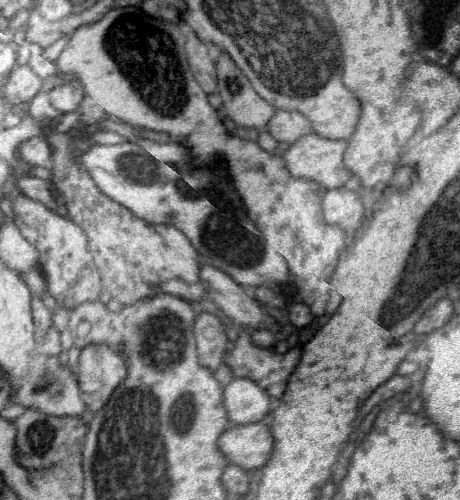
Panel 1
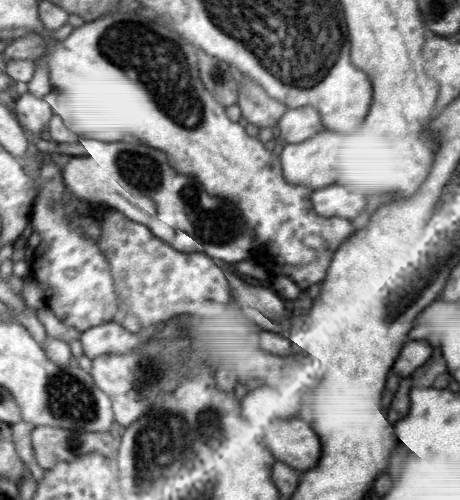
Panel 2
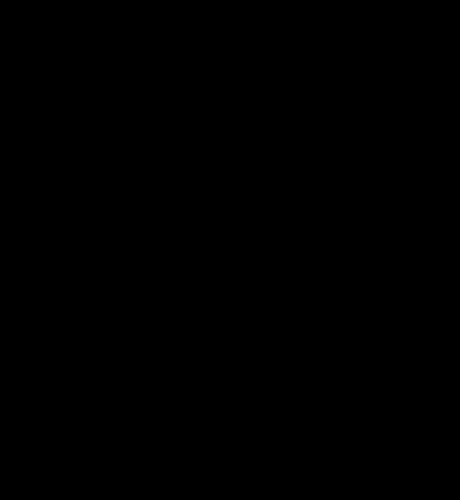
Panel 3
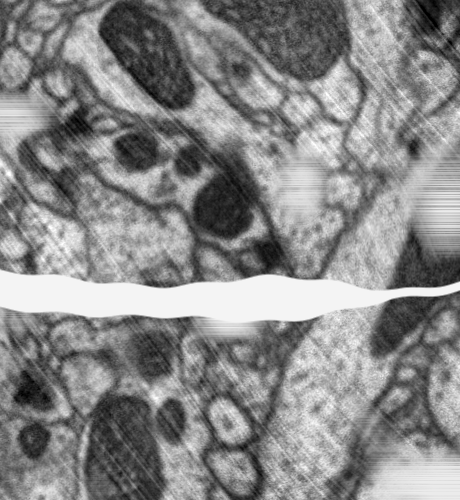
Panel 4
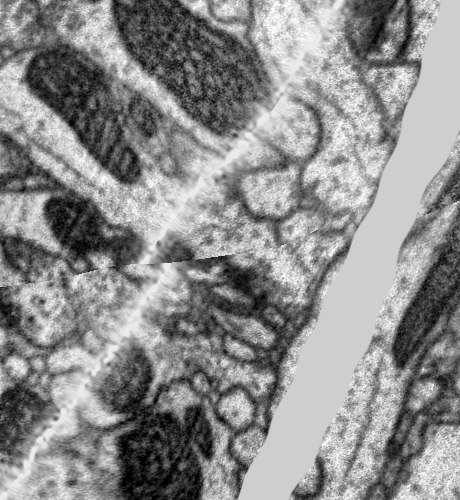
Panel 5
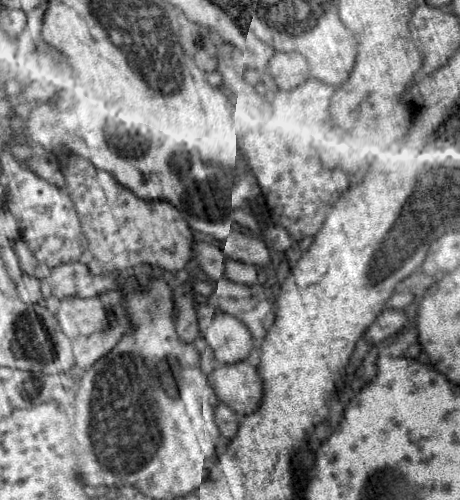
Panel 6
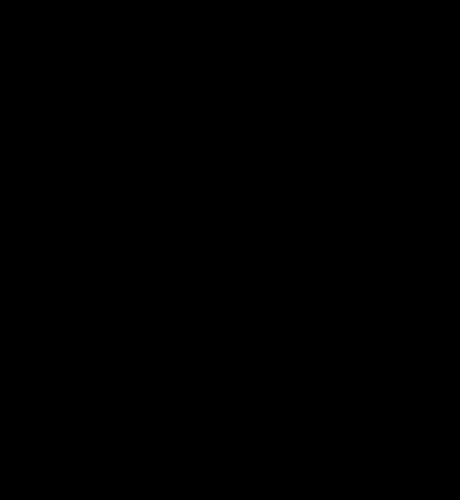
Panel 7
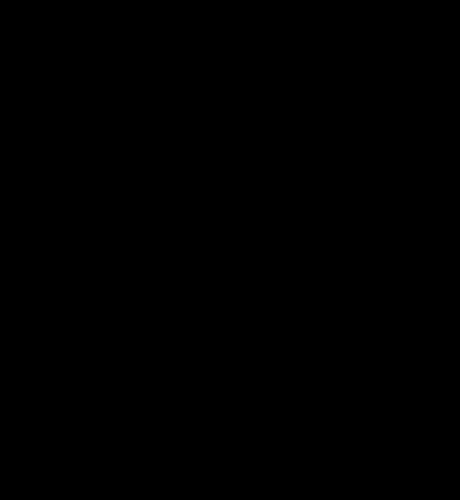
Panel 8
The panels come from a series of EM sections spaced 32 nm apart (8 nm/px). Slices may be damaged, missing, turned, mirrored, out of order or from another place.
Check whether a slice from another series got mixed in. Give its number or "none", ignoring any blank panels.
none

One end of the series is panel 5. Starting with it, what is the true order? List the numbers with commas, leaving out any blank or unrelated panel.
5, 2, 6, 4, 1

